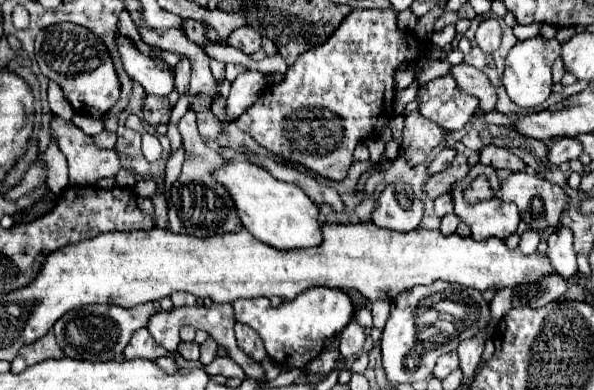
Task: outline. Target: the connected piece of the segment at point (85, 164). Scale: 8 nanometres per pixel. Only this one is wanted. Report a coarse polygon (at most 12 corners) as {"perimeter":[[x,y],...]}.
{"perimeter":[[58,115],[50,135],[68,159],[72,185],[116,177],[120,157],[102,151]]}

